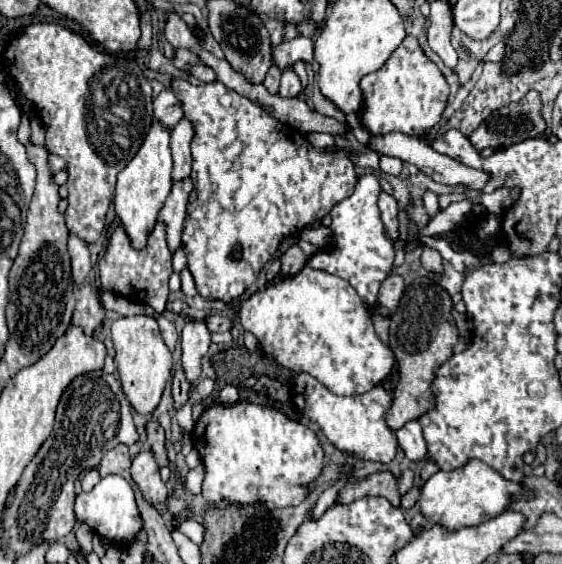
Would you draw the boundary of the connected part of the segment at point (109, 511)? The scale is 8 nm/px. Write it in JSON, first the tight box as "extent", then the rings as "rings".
{"extent":[76,475,142,543],"rings":[[[108,475],[100,479],[100,483],[92,491],[80,493],[76,497],[76,517],[110,543],[128,543],[142,531],[142,517],[134,501],[134,491],[130,483],[120,475]]]}

